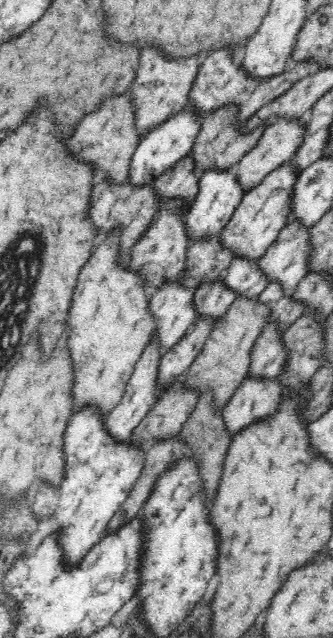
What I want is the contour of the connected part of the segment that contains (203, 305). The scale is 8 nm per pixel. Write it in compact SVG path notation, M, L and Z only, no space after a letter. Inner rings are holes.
M223 278L203 280L195 290L197 314L199 316L209 314L217 320L219 316L225 314L225 310L229 308L229 304L233 302L235 296L237 296L237 292L233 288L229 288Z

